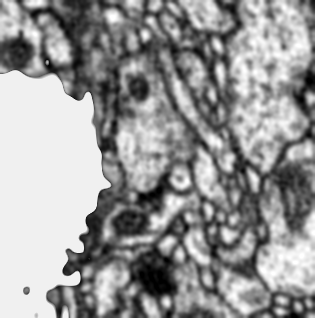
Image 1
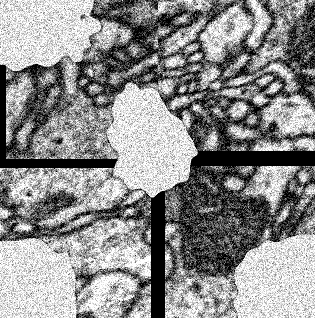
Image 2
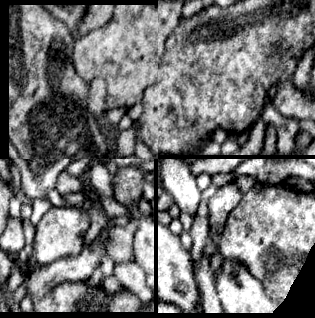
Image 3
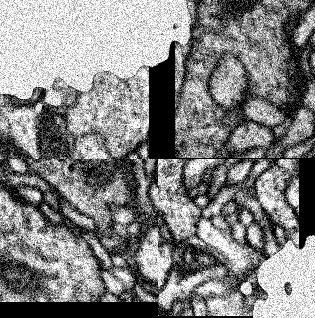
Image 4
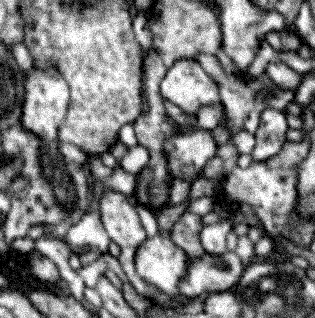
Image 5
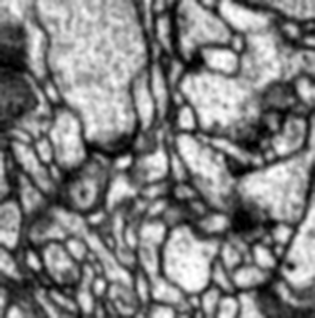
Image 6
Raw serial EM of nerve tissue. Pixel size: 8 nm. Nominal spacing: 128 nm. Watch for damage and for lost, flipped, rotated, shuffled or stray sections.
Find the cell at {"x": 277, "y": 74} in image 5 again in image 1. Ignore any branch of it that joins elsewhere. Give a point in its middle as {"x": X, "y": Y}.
{"x": 206, "y": 14}

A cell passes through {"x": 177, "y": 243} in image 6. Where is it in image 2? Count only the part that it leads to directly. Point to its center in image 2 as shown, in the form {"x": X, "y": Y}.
{"x": 291, "y": 112}

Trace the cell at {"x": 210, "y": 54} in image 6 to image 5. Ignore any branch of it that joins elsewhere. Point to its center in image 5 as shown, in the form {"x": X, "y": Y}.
{"x": 239, "y": 96}

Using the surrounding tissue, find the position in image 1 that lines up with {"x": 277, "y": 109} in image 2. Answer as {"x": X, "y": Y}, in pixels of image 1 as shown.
{"x": 136, "y": 294}

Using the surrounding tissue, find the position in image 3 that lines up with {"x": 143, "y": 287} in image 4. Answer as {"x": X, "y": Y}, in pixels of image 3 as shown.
{"x": 32, "y": 246}

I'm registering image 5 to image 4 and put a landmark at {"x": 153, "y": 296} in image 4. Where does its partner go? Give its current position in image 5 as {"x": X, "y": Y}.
{"x": 138, "y": 317}

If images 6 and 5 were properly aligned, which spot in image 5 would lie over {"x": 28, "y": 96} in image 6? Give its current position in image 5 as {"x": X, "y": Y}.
{"x": 6, "y": 96}

